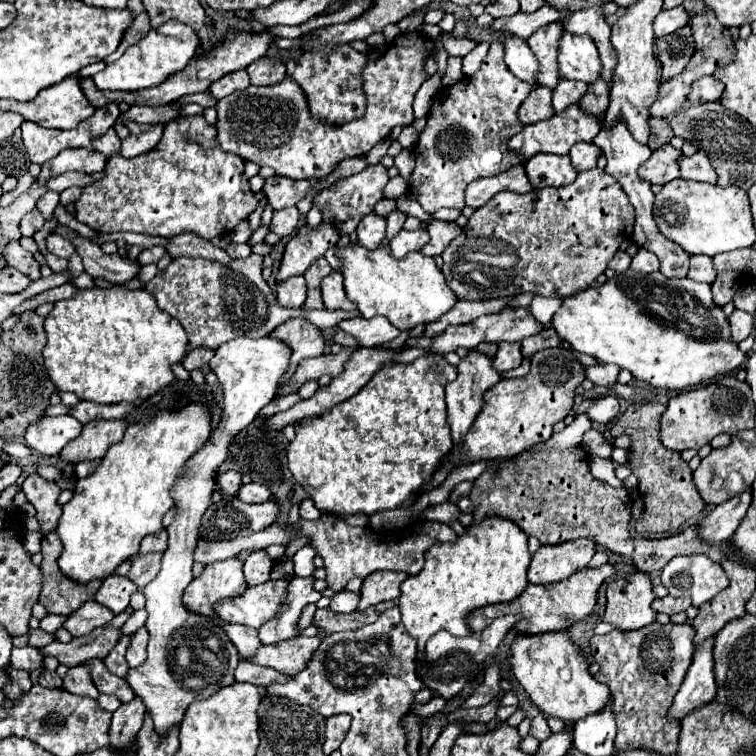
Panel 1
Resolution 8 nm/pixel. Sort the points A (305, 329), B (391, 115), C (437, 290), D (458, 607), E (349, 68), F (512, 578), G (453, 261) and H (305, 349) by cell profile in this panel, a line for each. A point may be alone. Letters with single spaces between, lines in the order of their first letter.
A H
B
C
D F
E
G

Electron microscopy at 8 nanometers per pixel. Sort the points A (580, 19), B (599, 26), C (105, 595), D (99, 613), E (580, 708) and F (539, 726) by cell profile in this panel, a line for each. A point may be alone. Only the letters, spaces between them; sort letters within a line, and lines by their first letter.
A B
C
D
E
F

